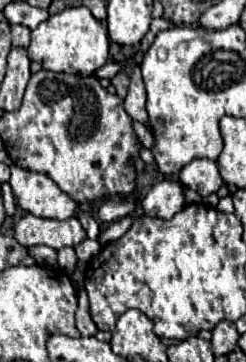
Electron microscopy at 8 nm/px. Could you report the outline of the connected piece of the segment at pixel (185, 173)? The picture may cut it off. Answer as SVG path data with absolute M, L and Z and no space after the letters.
M196 159L188 165L184 165L184 169L180 171L180 183L196 193L200 193L202 197L216 193L222 185L222 177L218 171L216 161L210 159Z

